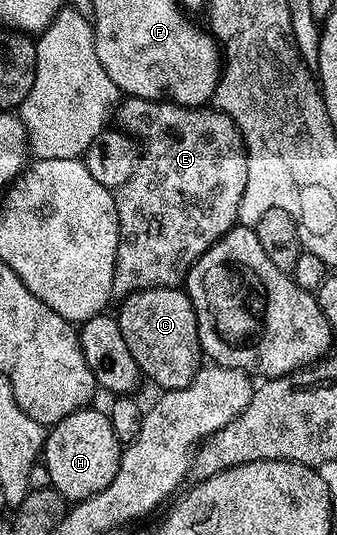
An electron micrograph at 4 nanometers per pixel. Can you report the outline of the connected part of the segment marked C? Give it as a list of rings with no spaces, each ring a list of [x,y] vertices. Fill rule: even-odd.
[[[180,286],[147,288],[123,297],[119,304],[120,312],[115,313],[115,318],[122,330],[122,339],[141,373],[147,379],[149,376],[160,390],[190,386],[192,379],[200,373],[202,353],[198,318],[187,291]]]

